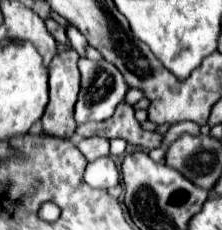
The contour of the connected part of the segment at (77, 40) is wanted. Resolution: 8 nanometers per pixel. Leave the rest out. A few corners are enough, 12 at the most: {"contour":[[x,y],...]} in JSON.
{"contour":[[74,26],[68,28],[72,48],[86,58],[88,40]]}

